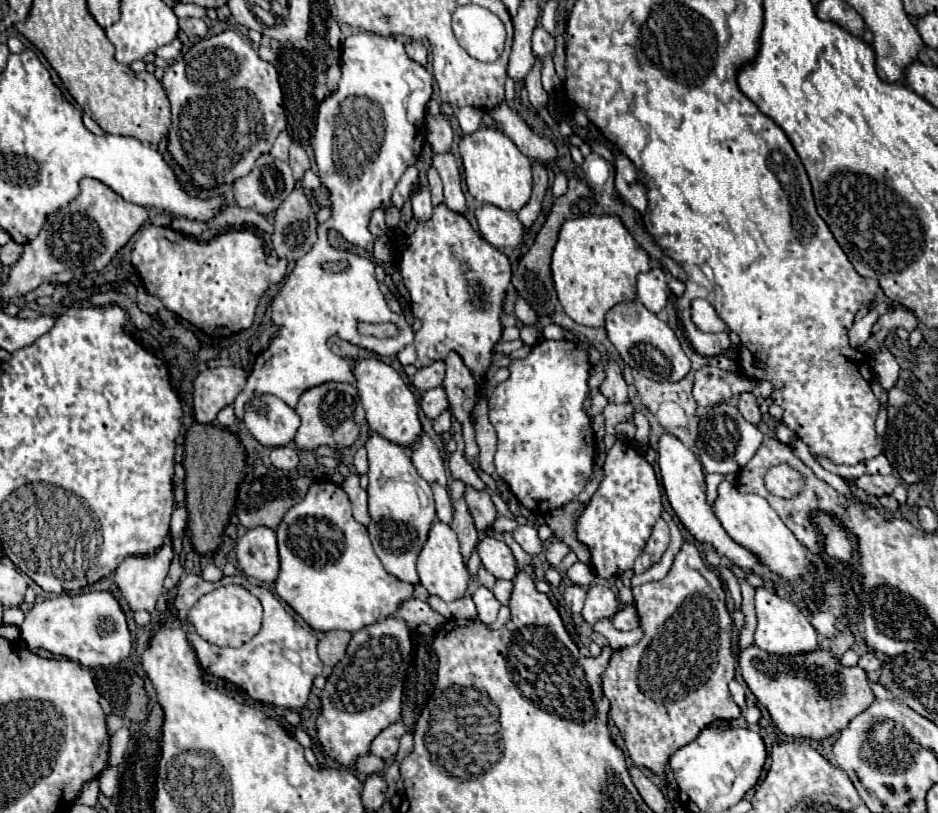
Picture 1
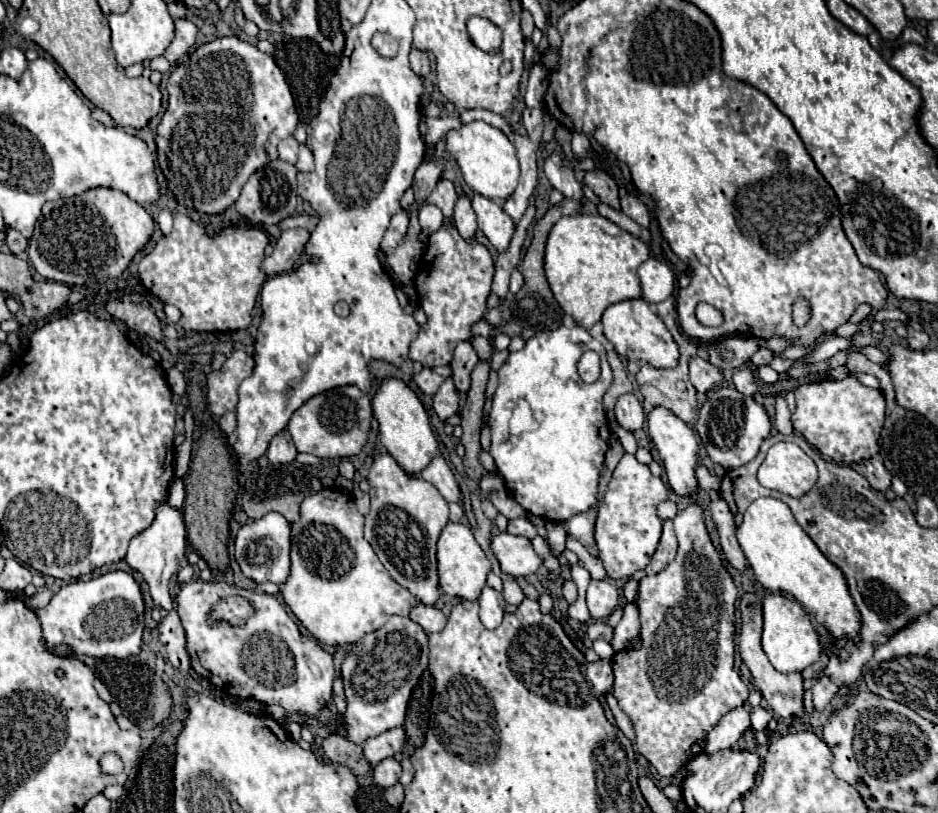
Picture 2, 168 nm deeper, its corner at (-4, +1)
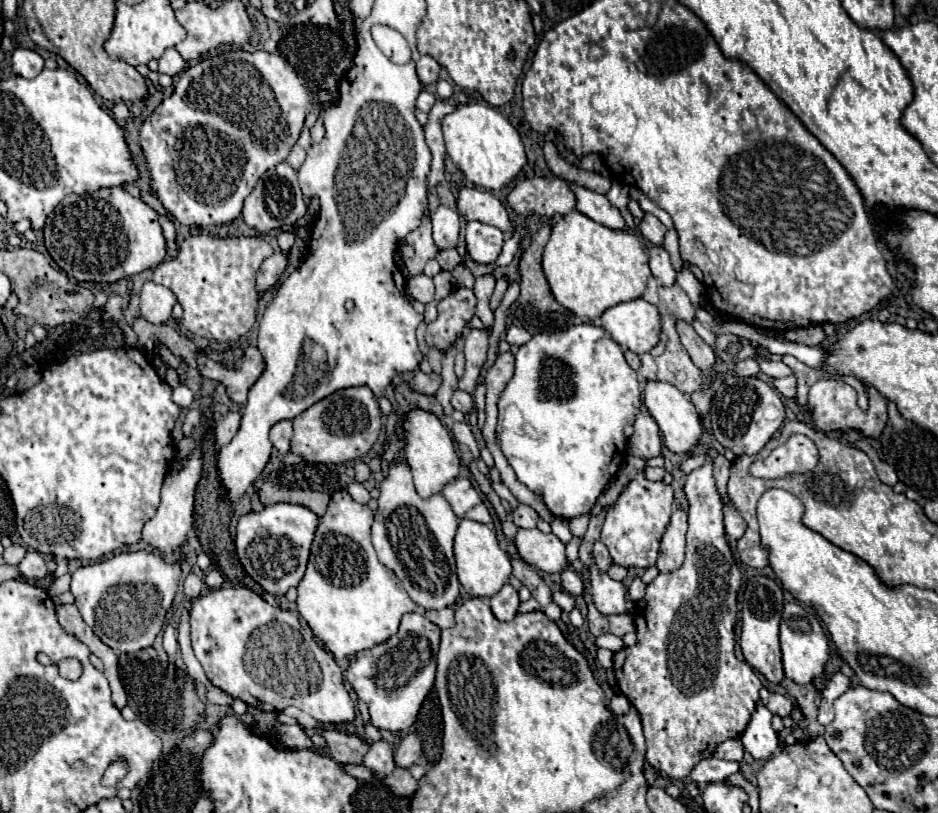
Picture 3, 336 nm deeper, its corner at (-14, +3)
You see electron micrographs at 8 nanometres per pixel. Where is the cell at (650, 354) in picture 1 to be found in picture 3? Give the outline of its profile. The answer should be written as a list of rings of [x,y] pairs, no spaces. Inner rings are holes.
[[[644,298],[616,304],[602,316],[602,328],[622,348],[642,356],[650,352],[660,340],[660,312]]]

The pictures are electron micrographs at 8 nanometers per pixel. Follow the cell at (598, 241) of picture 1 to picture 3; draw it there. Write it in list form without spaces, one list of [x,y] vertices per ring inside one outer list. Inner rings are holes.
[[[572,210],[552,224],[552,234],[542,254],[542,270],[554,300],[584,322],[602,316],[604,310],[620,302],[642,298],[646,282],[652,276],[648,254],[638,234],[610,230],[578,210]]]

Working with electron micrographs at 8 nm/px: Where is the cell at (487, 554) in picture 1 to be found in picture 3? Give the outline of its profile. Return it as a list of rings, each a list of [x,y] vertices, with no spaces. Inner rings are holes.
[[[520,528],[514,542],[522,560],[526,560],[542,572],[562,572],[564,568],[568,568],[564,544],[552,532],[544,534],[538,528]]]

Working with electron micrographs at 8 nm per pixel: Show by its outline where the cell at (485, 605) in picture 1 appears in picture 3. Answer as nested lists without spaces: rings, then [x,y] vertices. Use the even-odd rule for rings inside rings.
[[[506,584],[496,596],[490,598],[490,608],[492,608],[494,616],[502,622],[512,620],[518,614],[518,606],[520,606],[518,592],[510,584]]]

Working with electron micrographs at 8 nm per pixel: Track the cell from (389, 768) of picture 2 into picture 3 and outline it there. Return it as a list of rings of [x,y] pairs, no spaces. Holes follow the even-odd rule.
[[[406,734],[404,738],[400,738],[396,752],[394,752],[394,762],[400,768],[410,768],[422,754],[422,744],[420,738],[416,734]]]

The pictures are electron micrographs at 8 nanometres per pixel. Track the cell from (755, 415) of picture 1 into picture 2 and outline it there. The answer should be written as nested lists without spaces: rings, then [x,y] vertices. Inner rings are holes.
[[[742,368],[742,370],[734,372],[732,382],[734,382],[736,390],[738,390],[738,392],[742,392],[742,394],[746,394],[746,396],[754,396],[754,394],[758,392],[756,378],[754,378],[754,374],[752,374],[748,368]]]

